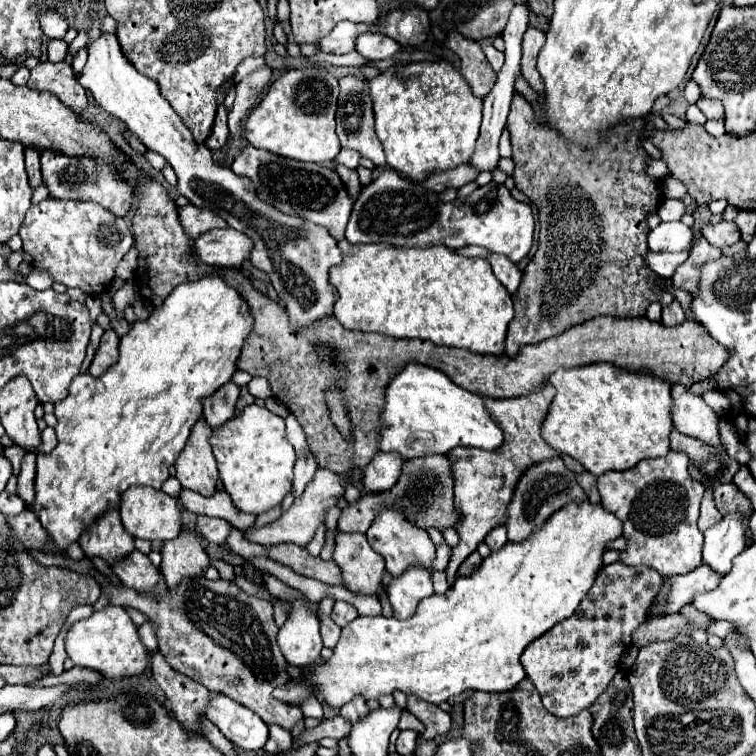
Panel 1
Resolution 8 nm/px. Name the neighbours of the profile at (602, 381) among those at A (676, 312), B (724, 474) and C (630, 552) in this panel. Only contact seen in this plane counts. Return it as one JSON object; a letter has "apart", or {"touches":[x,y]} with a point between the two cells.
{"A":"apart","B":{"touches":[669,438]},"C":{"touches":[634,465]}}

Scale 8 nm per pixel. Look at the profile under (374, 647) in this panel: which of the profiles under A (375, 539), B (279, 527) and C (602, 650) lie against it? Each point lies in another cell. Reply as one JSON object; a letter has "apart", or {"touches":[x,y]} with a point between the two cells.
{"A":"apart","B":"apart","C":{"touches":[557,622]}}

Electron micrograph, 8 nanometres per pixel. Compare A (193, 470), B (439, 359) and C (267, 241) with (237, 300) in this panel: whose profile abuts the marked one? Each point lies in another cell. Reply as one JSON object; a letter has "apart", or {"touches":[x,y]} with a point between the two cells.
{"A":{"touches":[186,439]},"B":{"touches":[249,309]},"C":"apart"}

